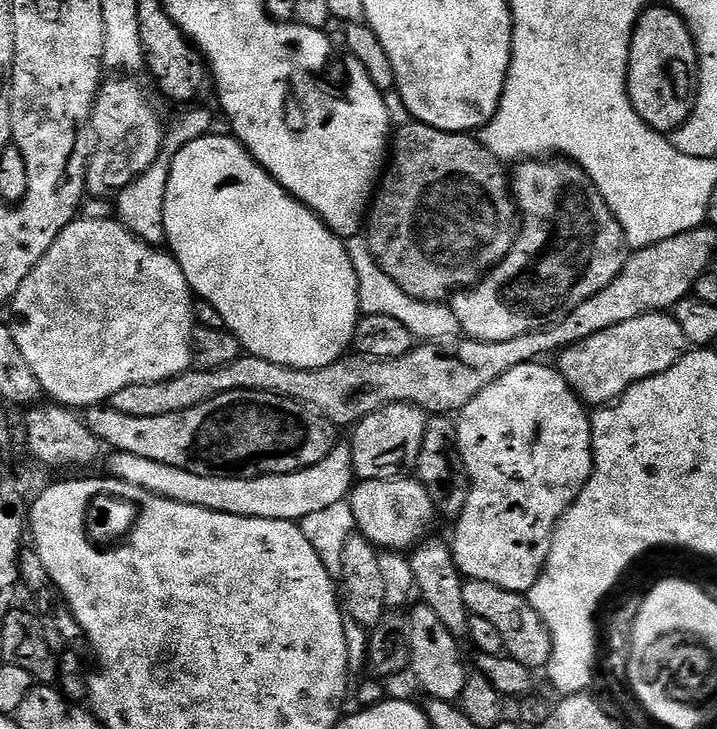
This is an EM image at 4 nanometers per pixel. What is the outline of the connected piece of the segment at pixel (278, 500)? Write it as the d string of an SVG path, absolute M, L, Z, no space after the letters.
M344 442L337 443L336 448L314 466L290 474L269 476L207 476L194 474L188 468L150 462L150 458L138 458L138 454L113 451L111 455L108 460L109 477L124 480L130 486L138 486L167 500L246 518L298 522L306 518L306 514L318 514L318 510L327 510L334 506L334 502L348 500L357 479L356 471L352 469L352 449Z

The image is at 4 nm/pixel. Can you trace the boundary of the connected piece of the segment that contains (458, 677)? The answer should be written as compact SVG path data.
M419 606L410 612L410 646L412 647L411 675L416 675L425 697L433 700L459 701L462 690L470 675L470 668L464 665L464 656L460 653L461 641L456 639L446 625L426 606Z

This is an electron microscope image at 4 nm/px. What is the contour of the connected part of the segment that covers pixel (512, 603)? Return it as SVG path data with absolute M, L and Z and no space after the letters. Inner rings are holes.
M465 579L462 598L466 602L469 617L486 618L494 622L498 634L502 634L507 659L522 662L522 666L533 670L547 669L552 657L552 635L546 622L540 616L540 609L534 607L527 595L494 586L494 582Z

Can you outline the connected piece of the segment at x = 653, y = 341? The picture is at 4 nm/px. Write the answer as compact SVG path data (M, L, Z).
M667 311L647 312L564 349L558 356L558 371L585 405L607 406L615 404L638 382L670 370L689 348L686 334L682 334L682 326L678 326L675 315Z

